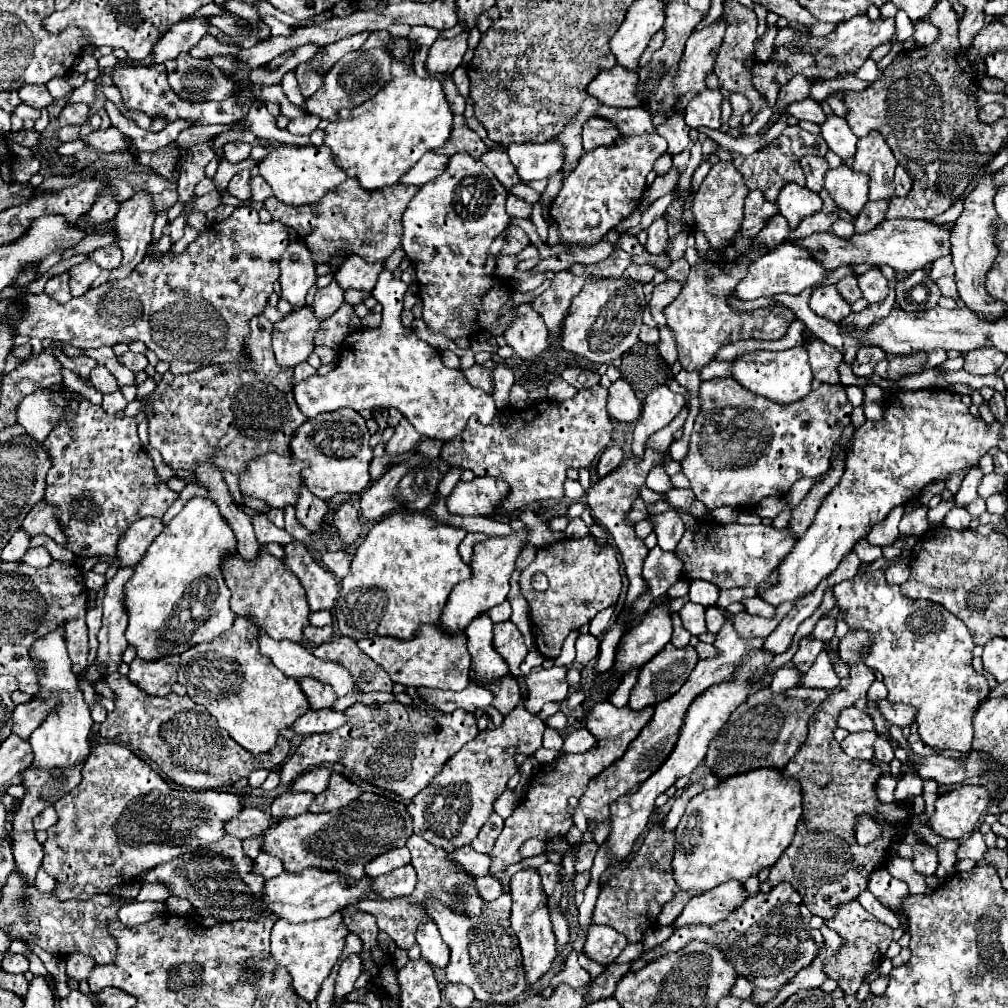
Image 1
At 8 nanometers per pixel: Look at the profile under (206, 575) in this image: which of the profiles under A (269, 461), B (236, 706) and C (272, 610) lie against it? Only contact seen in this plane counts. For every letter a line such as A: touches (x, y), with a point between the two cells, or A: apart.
A: apart
B: touches (210, 640)
C: touches (228, 586)

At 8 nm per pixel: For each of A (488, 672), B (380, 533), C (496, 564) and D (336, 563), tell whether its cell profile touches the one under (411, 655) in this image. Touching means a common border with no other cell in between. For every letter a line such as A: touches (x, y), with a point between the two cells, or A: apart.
A: touches (468, 651)
B: touches (398, 638)
C: touches (449, 631)
D: apart

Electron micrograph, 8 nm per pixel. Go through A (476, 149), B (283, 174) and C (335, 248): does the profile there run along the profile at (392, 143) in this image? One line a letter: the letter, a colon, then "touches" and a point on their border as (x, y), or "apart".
A: touches (450, 135)
B: touches (335, 160)
C: touches (367, 188)

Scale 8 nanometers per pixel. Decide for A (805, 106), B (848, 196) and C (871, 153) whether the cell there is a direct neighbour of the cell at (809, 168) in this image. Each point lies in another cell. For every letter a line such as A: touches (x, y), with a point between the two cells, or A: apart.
A: apart
B: touches (823, 177)
C: apart

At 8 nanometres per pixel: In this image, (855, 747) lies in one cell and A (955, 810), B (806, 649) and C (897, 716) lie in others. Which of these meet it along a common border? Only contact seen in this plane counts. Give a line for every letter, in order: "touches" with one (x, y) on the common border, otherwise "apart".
A: apart
B: apart
C: apart

